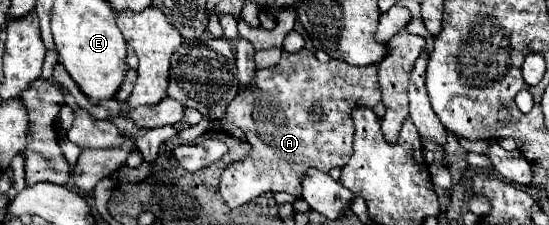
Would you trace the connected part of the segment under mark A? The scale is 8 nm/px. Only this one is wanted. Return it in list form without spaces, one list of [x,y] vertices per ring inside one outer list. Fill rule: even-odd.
[[[303,49],[299,53],[283,51],[279,65],[269,69],[257,69],[249,87],[245,87],[245,91],[241,91],[231,101],[223,117],[223,123],[235,123],[237,127],[241,127],[245,133],[245,141],[251,145],[251,153],[243,161],[235,161],[223,171],[219,193],[225,199],[225,203],[231,209],[235,209],[249,203],[251,199],[259,197],[265,191],[285,191],[301,195],[301,175],[305,175],[307,169],[317,167],[319,171],[329,173],[333,167],[345,167],[351,157],[353,131],[355,131],[351,113],[355,107],[369,107],[379,119],[383,119],[385,115],[385,105],[381,103],[381,89],[375,65],[353,67],[343,61],[319,63],[309,49]],[[313,105],[323,107],[321,119],[313,117]]]

